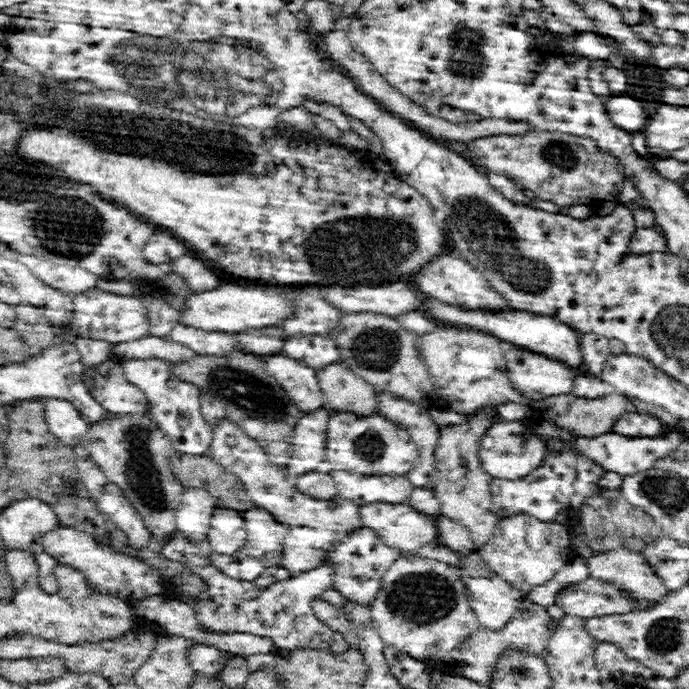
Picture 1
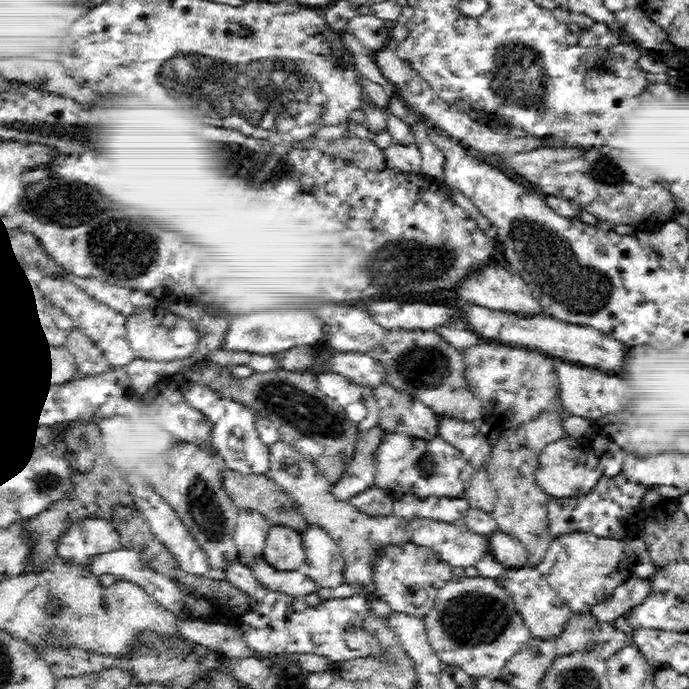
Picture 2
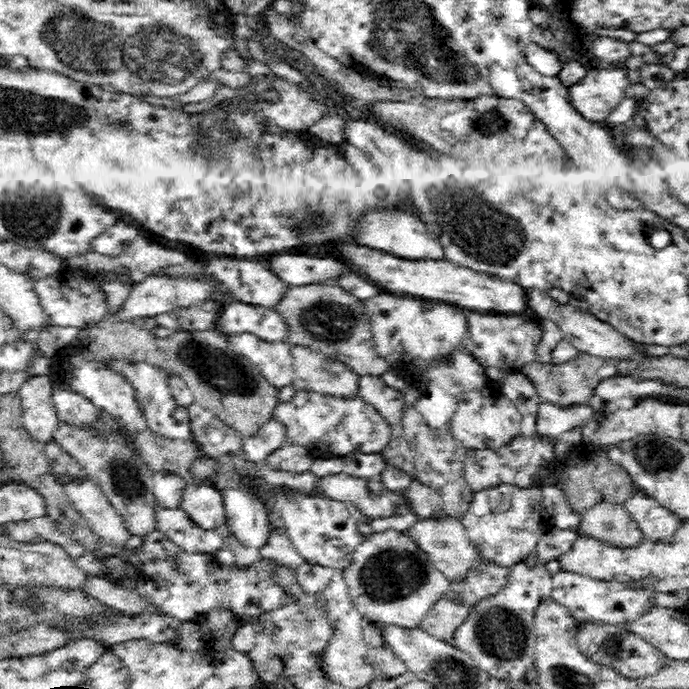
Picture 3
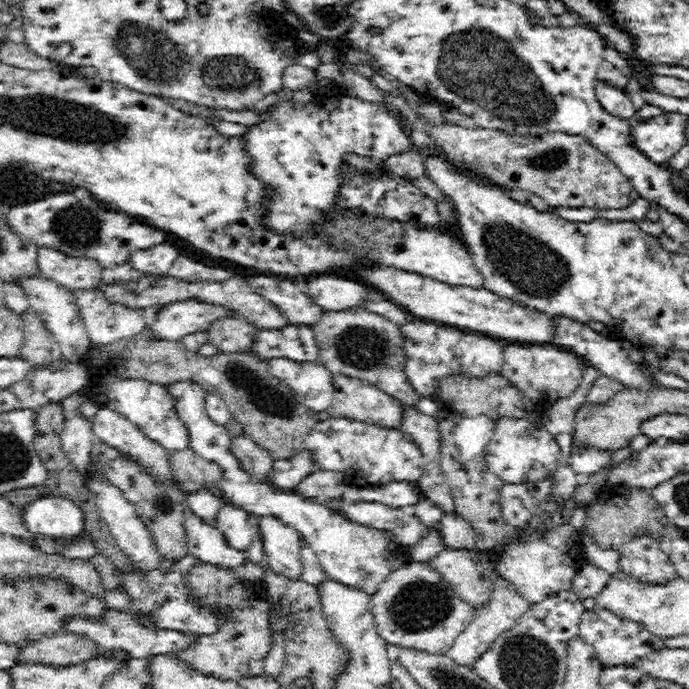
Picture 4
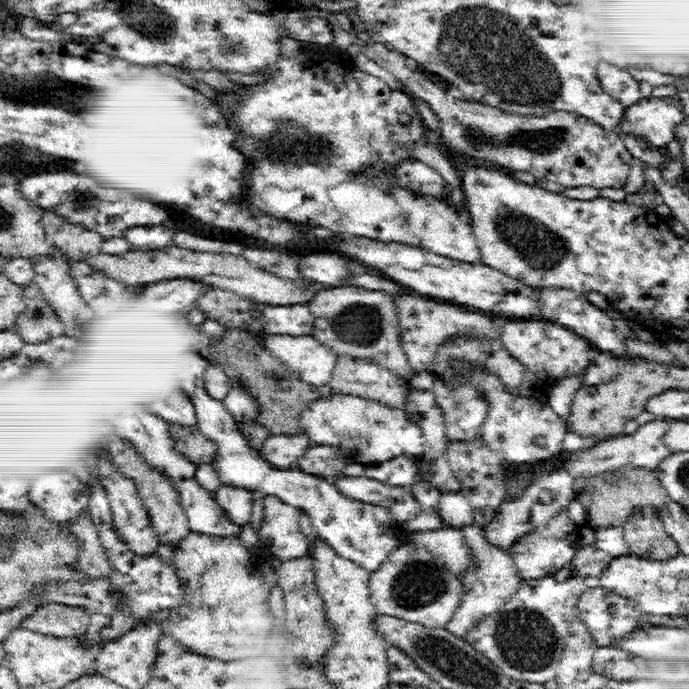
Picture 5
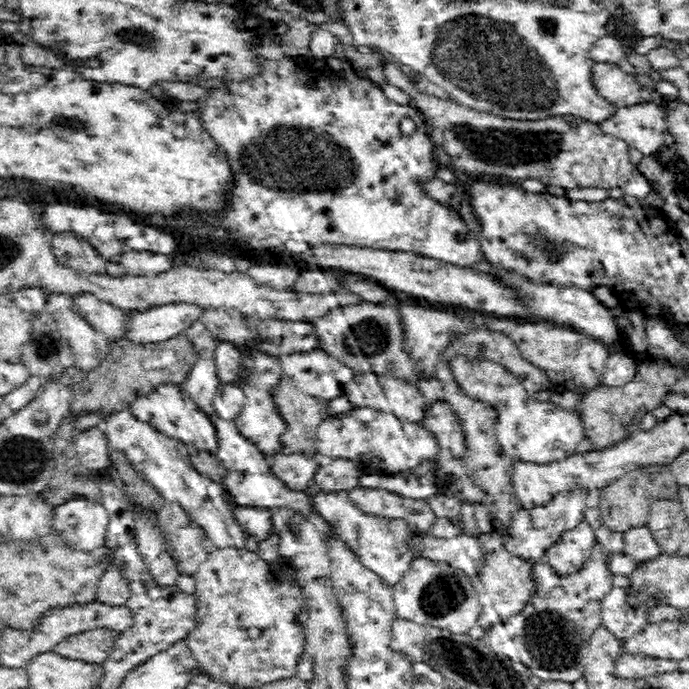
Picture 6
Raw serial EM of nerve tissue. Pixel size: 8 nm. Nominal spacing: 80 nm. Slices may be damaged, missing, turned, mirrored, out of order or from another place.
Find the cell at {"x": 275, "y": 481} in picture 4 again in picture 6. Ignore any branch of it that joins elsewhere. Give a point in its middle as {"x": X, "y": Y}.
{"x": 296, "y": 472}

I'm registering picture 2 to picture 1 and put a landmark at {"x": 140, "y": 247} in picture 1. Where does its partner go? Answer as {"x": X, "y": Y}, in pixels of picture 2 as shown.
{"x": 191, "y": 267}

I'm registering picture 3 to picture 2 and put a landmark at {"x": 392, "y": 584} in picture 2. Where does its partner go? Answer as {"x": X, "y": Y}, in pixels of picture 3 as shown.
{"x": 309, "y": 540}

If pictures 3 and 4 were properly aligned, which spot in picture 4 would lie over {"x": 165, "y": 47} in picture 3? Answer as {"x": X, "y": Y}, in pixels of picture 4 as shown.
{"x": 234, "y": 67}

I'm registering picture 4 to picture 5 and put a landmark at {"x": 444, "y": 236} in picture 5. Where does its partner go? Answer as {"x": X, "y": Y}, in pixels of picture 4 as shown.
{"x": 444, "y": 259}

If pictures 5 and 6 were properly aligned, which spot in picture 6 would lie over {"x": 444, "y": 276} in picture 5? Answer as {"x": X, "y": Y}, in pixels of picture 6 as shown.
{"x": 450, "y": 284}

